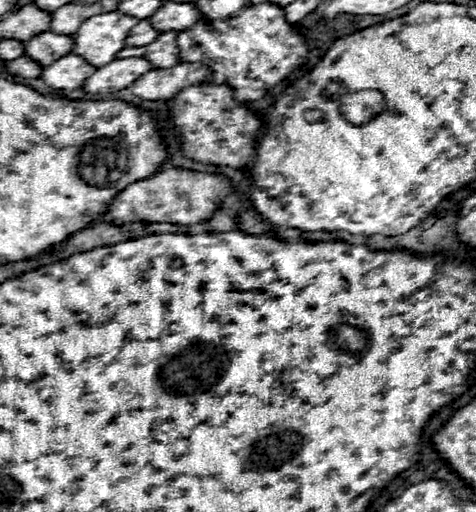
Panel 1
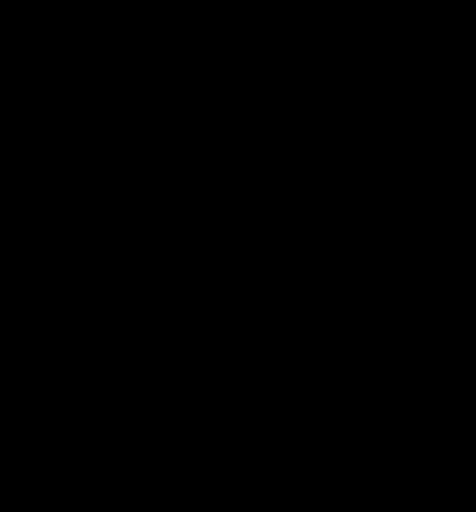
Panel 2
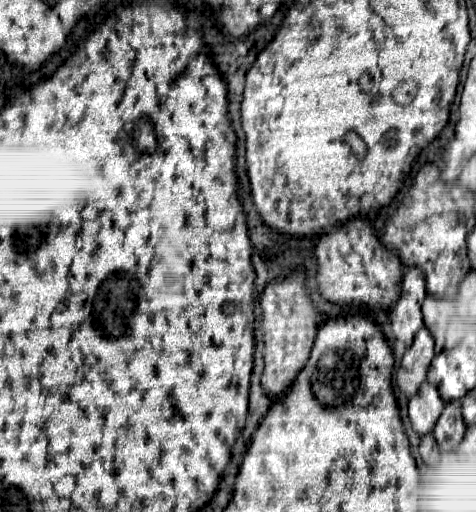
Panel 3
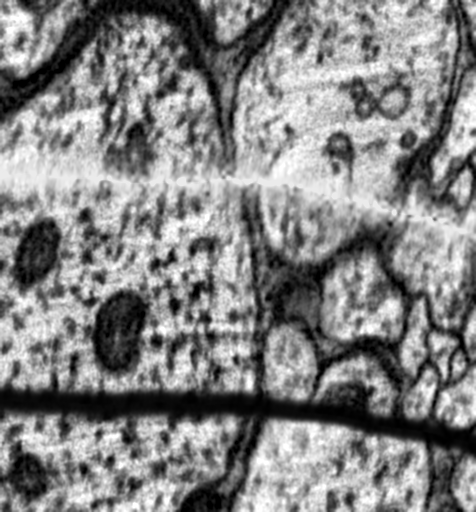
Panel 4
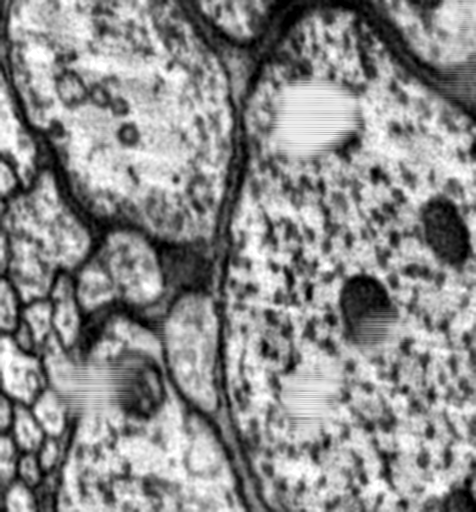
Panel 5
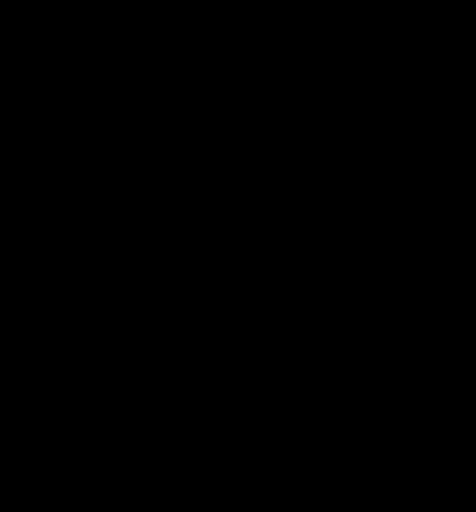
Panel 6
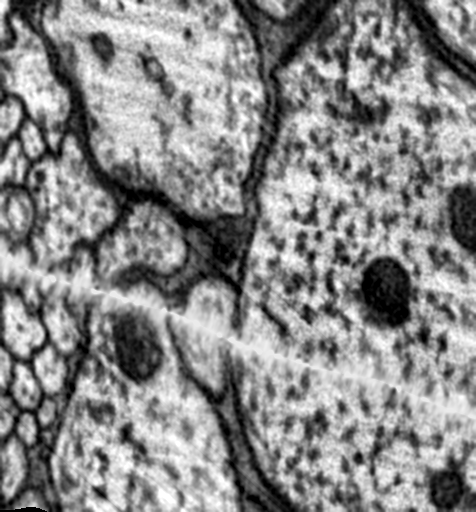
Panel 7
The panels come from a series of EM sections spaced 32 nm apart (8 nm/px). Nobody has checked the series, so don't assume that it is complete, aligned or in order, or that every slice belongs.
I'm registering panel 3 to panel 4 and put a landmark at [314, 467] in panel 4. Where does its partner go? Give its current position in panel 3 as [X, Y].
[303, 479]

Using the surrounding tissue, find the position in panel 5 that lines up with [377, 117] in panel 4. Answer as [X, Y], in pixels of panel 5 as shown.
[88, 108]

